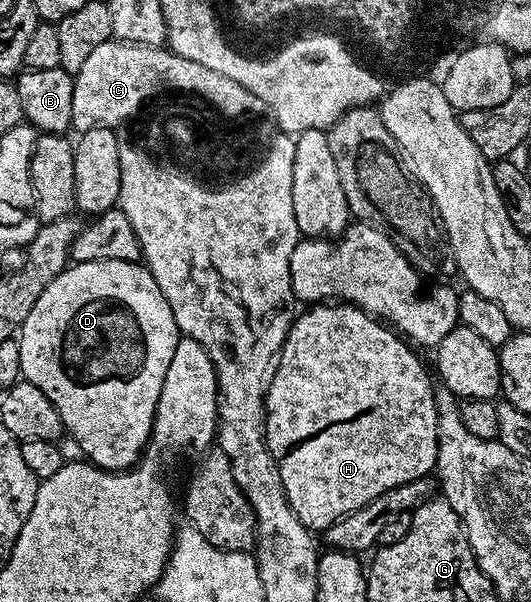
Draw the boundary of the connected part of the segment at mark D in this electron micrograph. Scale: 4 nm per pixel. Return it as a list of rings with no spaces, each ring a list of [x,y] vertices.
[[[120,260],[72,263],[61,274],[57,274],[57,278],[49,282],[49,286],[45,286],[41,298],[37,298],[33,310],[29,310],[23,327],[17,333],[17,339],[21,346],[22,379],[37,386],[37,390],[41,390],[41,394],[45,394],[49,402],[53,402],[57,414],[61,414],[66,435],[68,437],[71,435],[79,443],[80,450],[87,455],[84,457],[107,472],[121,472],[135,467],[148,447],[157,402],[161,398],[161,386],[165,382],[165,370],[169,370],[169,362],[173,362],[173,350],[180,345],[181,341],[181,333],[173,318],[173,310],[169,310],[169,302],[165,302],[165,294],[161,294],[161,286],[157,286],[149,269],[142,263],[130,264]]]

